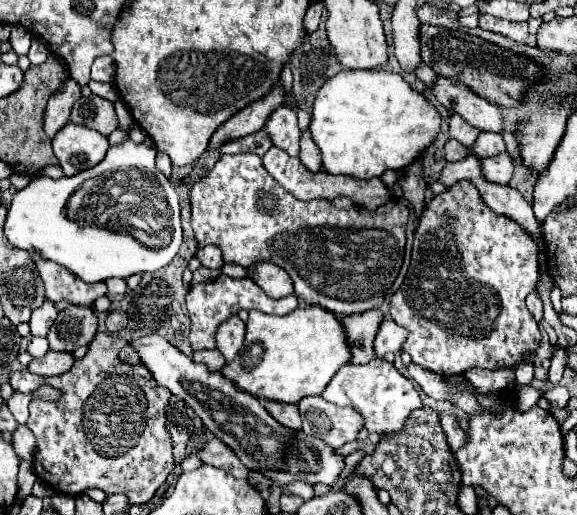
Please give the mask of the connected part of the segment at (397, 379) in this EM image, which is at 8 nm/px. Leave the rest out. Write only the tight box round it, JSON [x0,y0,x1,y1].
[320,358,422,440]

